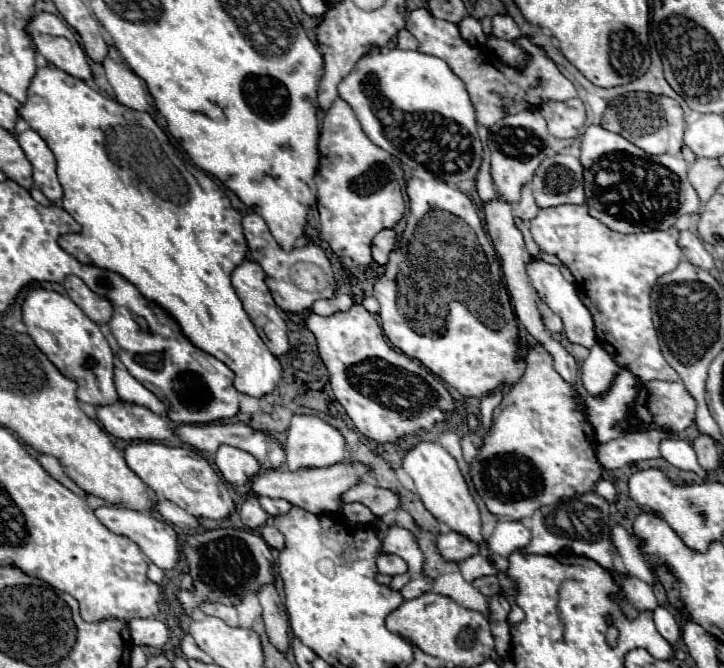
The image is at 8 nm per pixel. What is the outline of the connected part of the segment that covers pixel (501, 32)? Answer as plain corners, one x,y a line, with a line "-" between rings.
498,13
492,17
492,33
496,37
504,37
504,39
512,41
512,39
520,37
520,27
516,25
516,21
508,13
504,13
504,15

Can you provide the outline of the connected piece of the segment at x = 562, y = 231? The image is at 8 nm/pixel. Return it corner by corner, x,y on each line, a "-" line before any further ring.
558,205
540,209
530,221
530,233
544,253
554,253
572,271
582,303
594,317
598,343
610,357
626,367
638,381
678,381
678,373
662,357
652,325
650,291
656,279
674,271
682,261
678,229
622,235
598,223
582,205

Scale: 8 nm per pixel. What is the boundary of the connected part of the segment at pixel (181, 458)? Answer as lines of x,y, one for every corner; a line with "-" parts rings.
134,441
124,451
128,467
160,497
180,505
188,513
200,519
224,519
232,509
224,479
212,469
212,465
196,451
184,447
168,447
158,441

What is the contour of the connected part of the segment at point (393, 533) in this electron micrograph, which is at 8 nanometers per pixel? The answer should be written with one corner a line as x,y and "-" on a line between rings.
390,527
386,537
382,539
382,549
380,553
394,553
398,557
402,557
406,563
408,563
408,573
410,575
416,575
416,573
422,573
422,563
424,563
424,557
422,557
422,551
418,549
416,545
416,539
410,531
402,529
402,527

